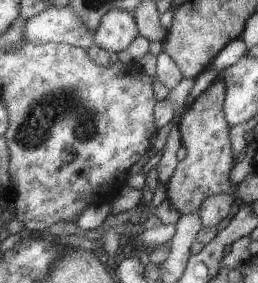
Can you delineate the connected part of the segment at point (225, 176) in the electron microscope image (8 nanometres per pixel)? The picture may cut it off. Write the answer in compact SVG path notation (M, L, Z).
M218 76L197 99L189 105L179 121L186 156L180 161L166 186L166 198L181 215L198 212L204 199L217 194L236 195L237 185L230 181L230 170L236 160L231 145L230 126L225 119L223 102L225 84Z

